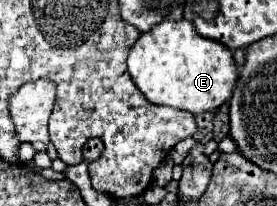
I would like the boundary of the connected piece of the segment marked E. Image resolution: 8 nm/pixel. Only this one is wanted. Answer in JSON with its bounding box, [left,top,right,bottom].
[128,20,238,114]

